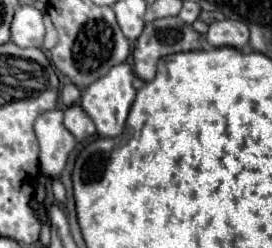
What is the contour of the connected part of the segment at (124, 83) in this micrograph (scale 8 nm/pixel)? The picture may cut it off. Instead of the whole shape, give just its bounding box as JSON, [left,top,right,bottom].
[81,62,135,136]

